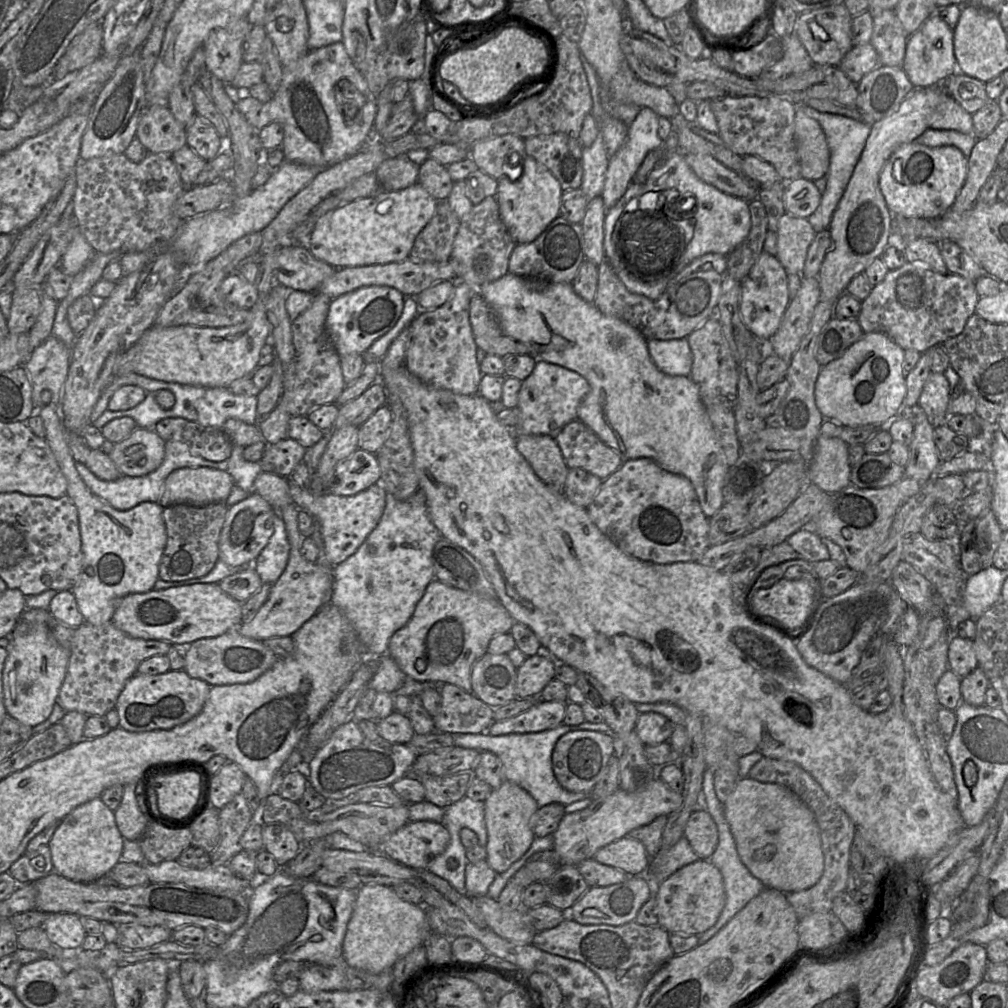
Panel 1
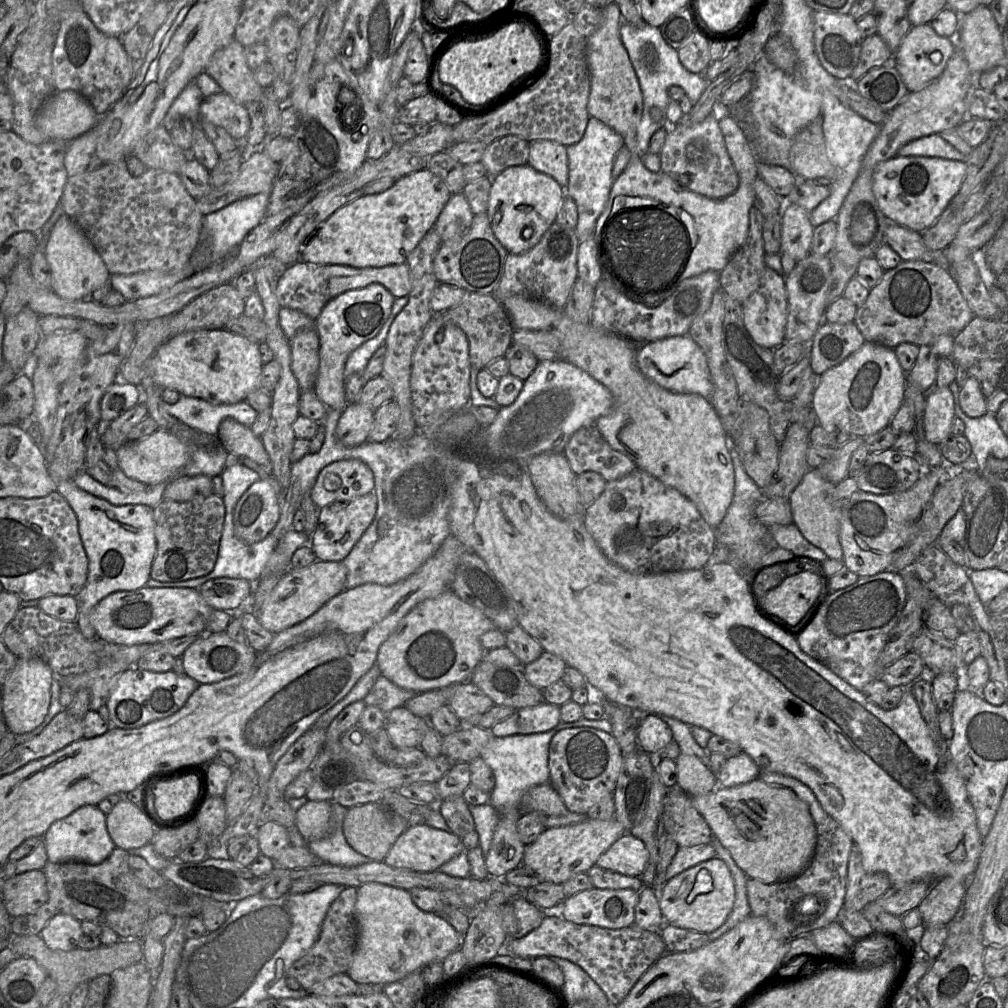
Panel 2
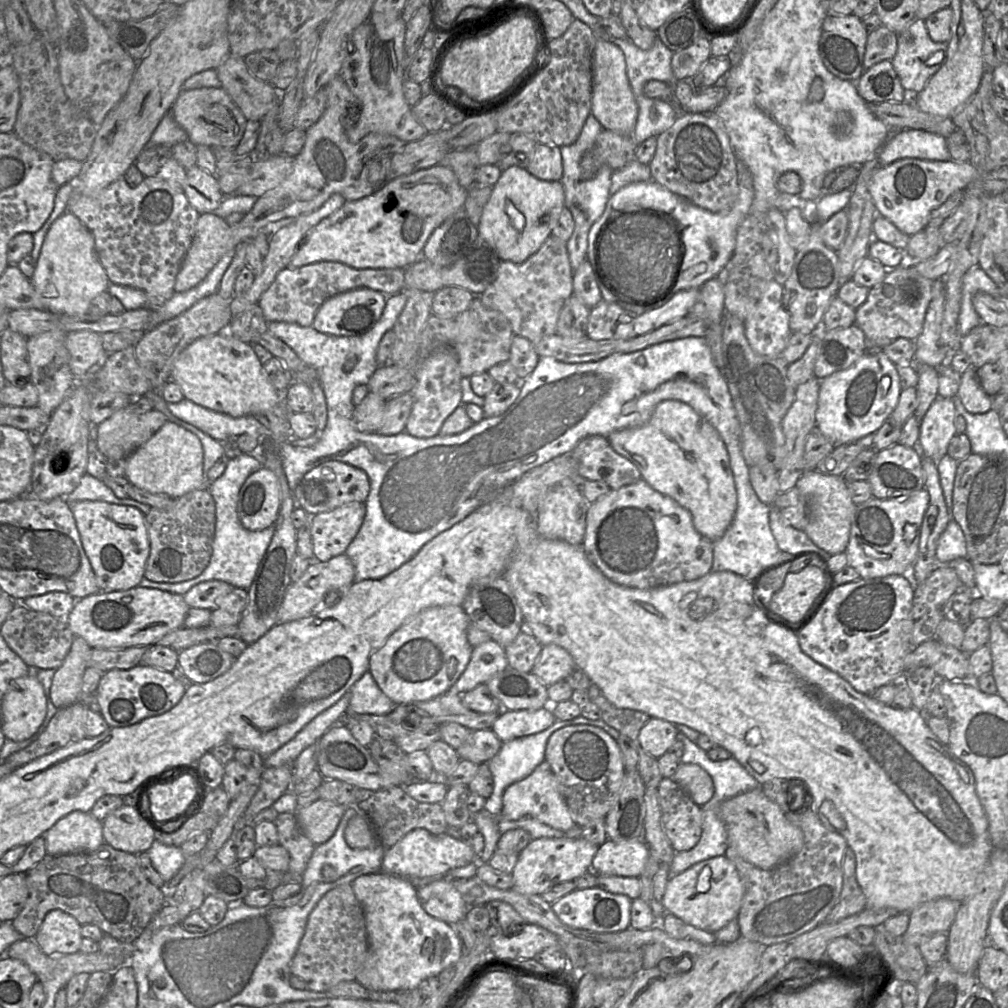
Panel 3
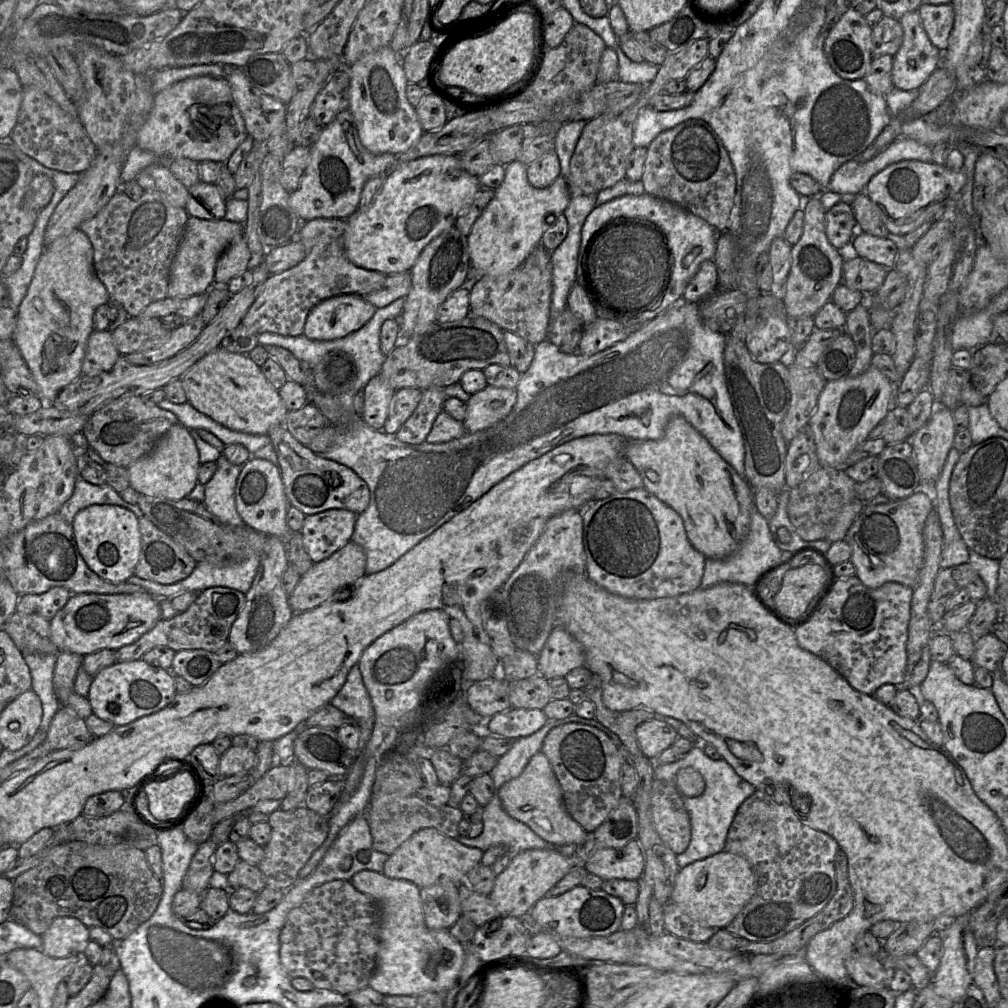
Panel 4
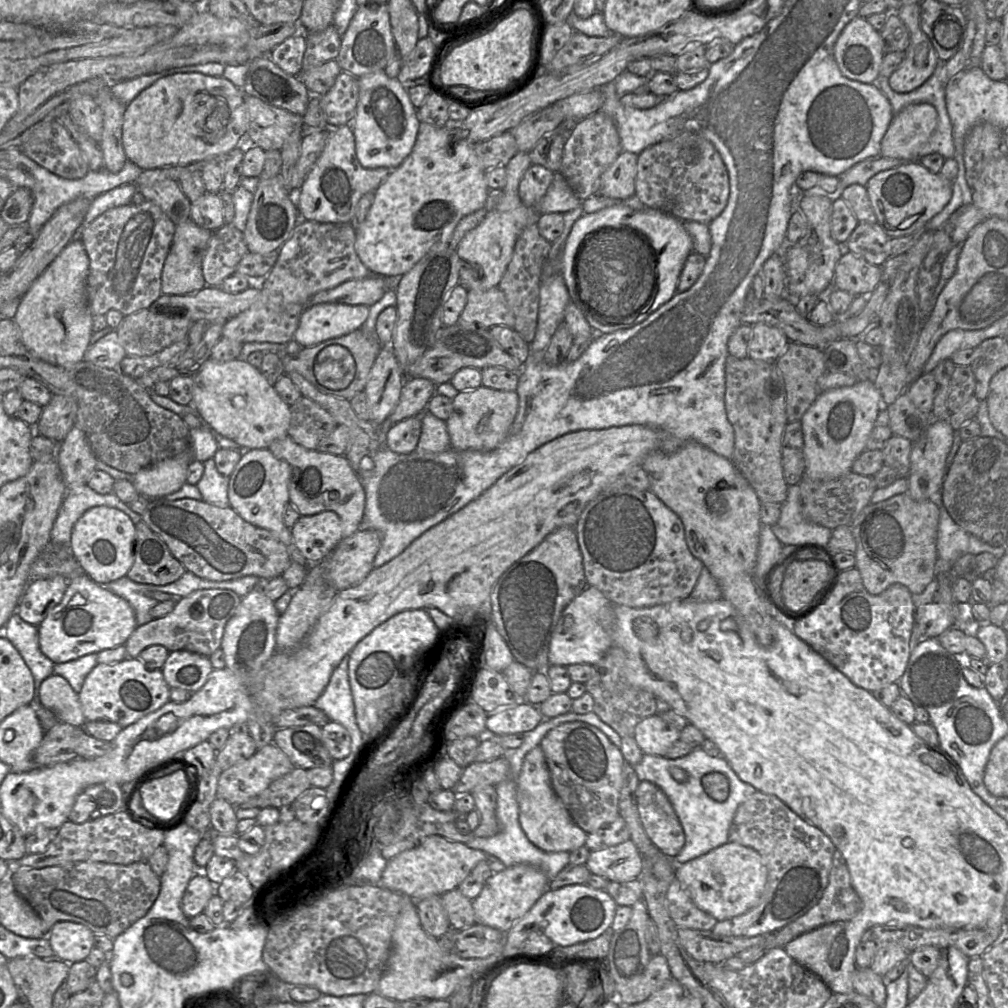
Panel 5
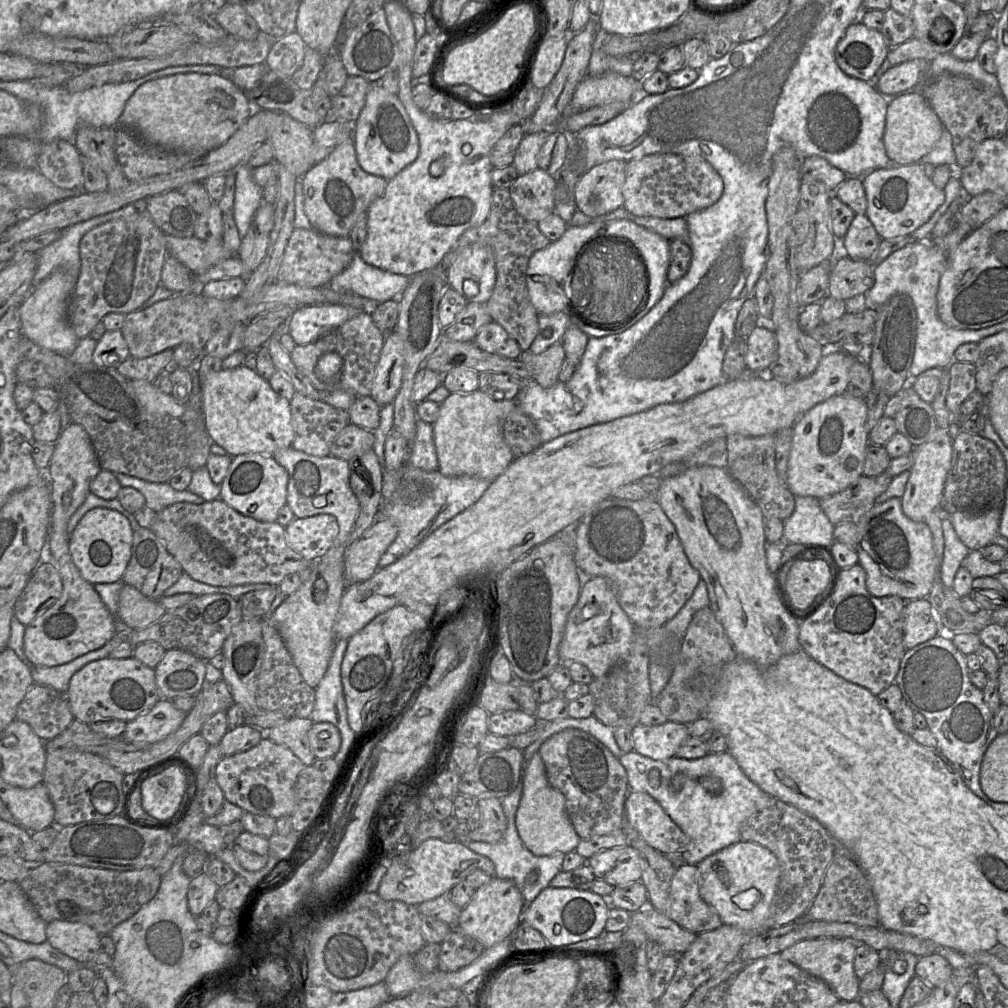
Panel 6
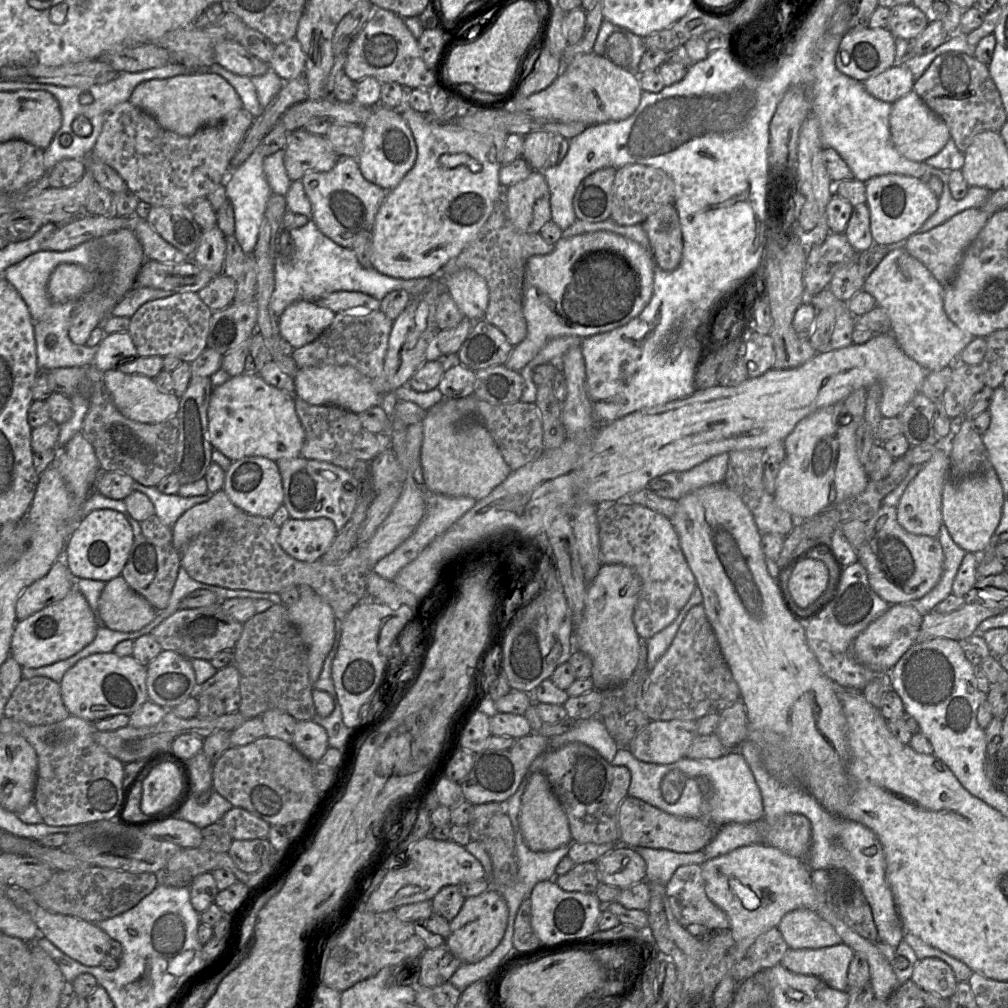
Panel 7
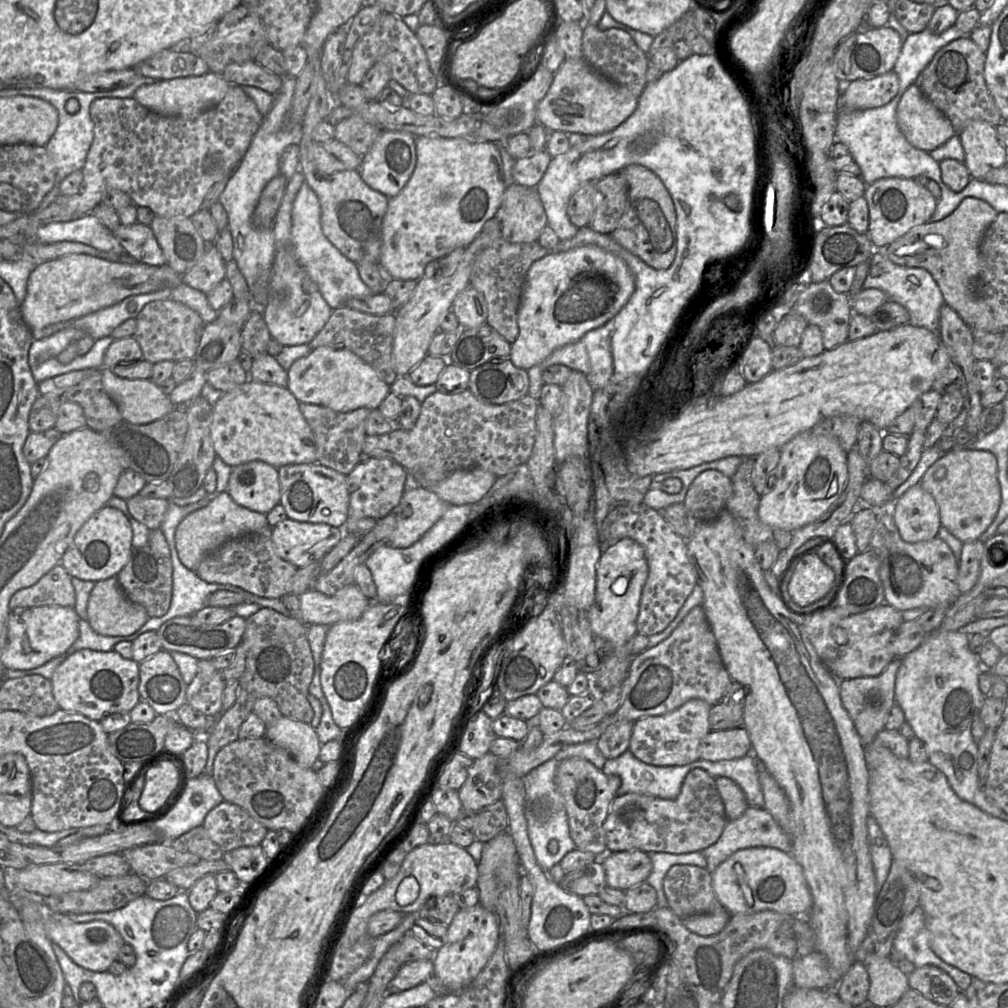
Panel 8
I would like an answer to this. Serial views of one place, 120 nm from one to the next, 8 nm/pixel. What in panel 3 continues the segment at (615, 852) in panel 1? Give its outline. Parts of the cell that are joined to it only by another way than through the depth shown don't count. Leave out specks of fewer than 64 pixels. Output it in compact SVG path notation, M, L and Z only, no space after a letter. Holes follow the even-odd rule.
M643 839L627 842L606 840L599 846L591 870L601 876L640 877L649 857Z

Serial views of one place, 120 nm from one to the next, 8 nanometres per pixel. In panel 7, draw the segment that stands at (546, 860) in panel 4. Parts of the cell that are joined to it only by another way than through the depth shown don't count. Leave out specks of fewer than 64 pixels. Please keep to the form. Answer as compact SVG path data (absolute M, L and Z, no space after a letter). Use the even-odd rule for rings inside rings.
M494 888L465 899L458 915L450 921L446 941L449 950L463 964L477 963L490 955L501 942L508 923L508 906L503 896Z

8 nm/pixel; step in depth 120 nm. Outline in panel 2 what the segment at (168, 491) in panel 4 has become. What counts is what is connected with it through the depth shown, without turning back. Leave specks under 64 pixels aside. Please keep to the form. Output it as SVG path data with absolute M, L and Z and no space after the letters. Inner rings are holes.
M159 428L144 439L122 445L116 450L116 455L125 475L147 485L155 485L186 476L182 475L182 469L190 461L190 447L169 430Z

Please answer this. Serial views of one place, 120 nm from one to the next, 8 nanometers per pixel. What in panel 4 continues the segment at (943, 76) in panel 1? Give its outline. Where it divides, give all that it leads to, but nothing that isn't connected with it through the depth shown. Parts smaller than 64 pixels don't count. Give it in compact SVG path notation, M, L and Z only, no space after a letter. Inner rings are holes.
M918 11L904 14L900 22L903 41L893 58L893 85L905 91L919 90L942 64L943 52L931 43Z

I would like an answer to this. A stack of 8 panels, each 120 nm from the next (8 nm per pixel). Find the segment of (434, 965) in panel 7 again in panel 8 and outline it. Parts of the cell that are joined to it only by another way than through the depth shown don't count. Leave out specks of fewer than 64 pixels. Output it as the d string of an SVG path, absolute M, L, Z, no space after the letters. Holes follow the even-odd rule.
M417 960L405 963L388 985L388 993L411 989L423 982L432 981L434 965L432 960Z

